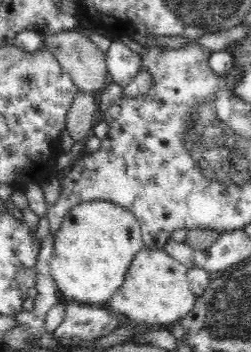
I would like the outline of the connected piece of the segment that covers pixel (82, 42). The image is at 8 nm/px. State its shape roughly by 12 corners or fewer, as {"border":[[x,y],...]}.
{"border":[[74,29],[43,36],[79,92],[109,82],[105,54]]}

